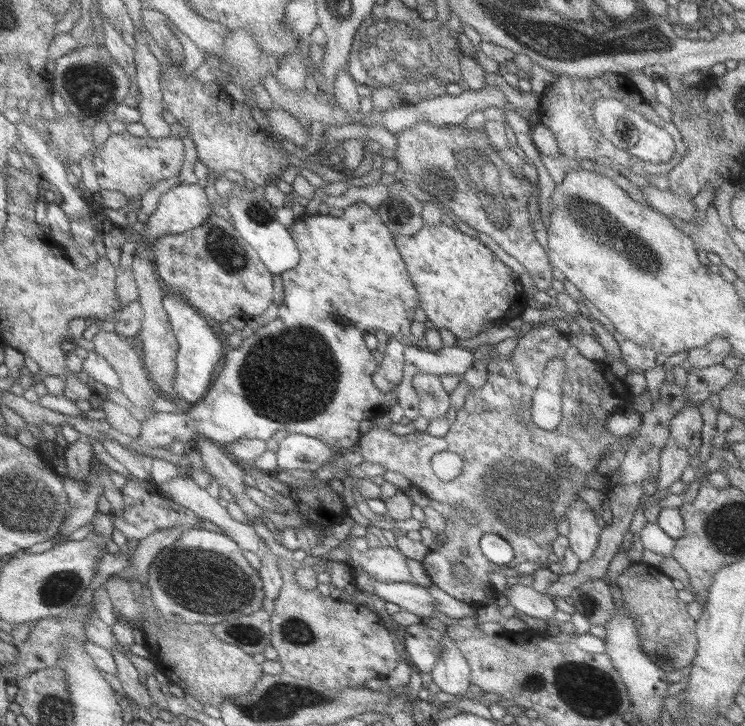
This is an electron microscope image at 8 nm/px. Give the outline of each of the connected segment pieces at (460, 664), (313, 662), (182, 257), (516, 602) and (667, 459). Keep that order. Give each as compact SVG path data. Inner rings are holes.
M448 636L443 641L441 658L429 674L432 675L432 684L442 693L459 698L469 693L472 671L460 650Z
M280 559L279 567L284 576L284 590L280 597L274 600L275 610L272 615L273 642L279 651L279 660L283 663L285 672L296 678L320 682L333 690L348 688L366 688L364 681L368 679L383 679L398 667L398 654L394 650L394 640L388 630L378 624L378 616L366 605L352 603L351 600L340 600L324 596L318 589L302 588L296 578L298 565L287 559Z
M214 214L195 230L161 237L152 252L160 280L168 290L183 297L206 319L225 323L234 317L262 318L274 303L274 272L226 218Z
M517 583L507 587L503 593L508 598L508 604L512 604L522 614L538 618L538 620L553 620L556 613L554 598L540 593L533 586Z
M669 437L660 454L660 471L658 471L657 488L668 493L668 487L681 479L686 466L690 463L687 450L679 448L677 442Z

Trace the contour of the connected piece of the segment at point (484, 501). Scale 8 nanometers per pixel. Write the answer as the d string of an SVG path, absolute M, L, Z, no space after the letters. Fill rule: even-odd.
M536 326L532 328L532 330L529 330L527 333L524 333L522 337L519 337L517 346L514 348L510 356L499 356L496 347L491 348L490 357L485 361L487 368L487 380L485 384L480 388L469 386L469 393L465 396L464 406L462 406L457 411L456 420L454 423L452 423L452 425L449 425L449 431L444 436L440 438L433 437L432 435L426 433L426 431L415 431L414 433L409 433L403 436L396 435L392 433L388 427L391 423L390 417L388 417L388 415L384 415L378 417L375 420L376 425L369 428L367 433L362 433L361 440L357 442L358 446L356 446L356 449L360 452L361 455L364 456L364 461L367 463L380 464L380 466L382 466L382 468L386 468L386 471L388 470L388 472L400 472L402 476L406 477L406 480L410 480L411 484L416 486L416 488L419 488L420 491L424 492L424 494L426 494L429 499L440 501L442 503L448 503L448 505L450 505L450 507L454 507L454 509L456 509L456 507L464 507L468 509L470 513L472 513L472 519L474 519L472 524L464 522L462 518L446 518L445 530L443 531L446 533L446 538L444 539L442 546L440 546L438 550L429 551L429 553L424 557L424 560L421 562L423 564L424 570L426 570L427 574L431 578L432 585L438 587L440 590L448 592L448 594L450 596L454 596L454 598L460 598L460 596L462 596L461 601L470 606L474 603L482 603L486 605L493 600L490 591L486 593L486 591L484 592L481 590L482 586L488 584L488 574L491 572L496 572L500 569L514 568L515 566L517 567L520 563L526 561L536 564L537 569L548 567L553 568L553 565L548 562L548 555L550 552L552 552L552 541L559 535L558 530L556 530L556 524L558 524L560 519L566 520L566 509L568 509L568 505L570 505L570 503L581 500L578 492L580 492L580 490L583 488L588 488L586 486L588 473L592 472L592 470L598 472L598 465L600 461L605 457L611 456L610 454L604 454L608 445L614 445L621 442L622 438L616 438L616 436L612 436L612 434L608 434L608 432L606 432L606 419L608 419L608 417L614 412L614 408L616 408L617 403L623 400L622 396L626 396L626 394L624 394L626 388L620 384L621 380L616 378L616 374L610 371L608 365L604 364L603 362L592 361L588 360L588 358L584 358L584 356L578 352L578 349L576 349L576 347L572 346L572 343L570 343L568 333L569 332L566 329L560 329L560 326ZM554 357L558 357L564 360L564 365L566 365L564 380L562 380L562 420L560 421L560 424L554 428L554 430L542 430L542 428L538 428L531 420L532 394L534 394L534 389L536 389L538 383L540 382L540 377L544 375L544 367L546 367L546 363L548 363L550 359L554 359ZM443 451L454 452L455 454L458 454L460 459L463 461L463 467L460 471L460 474L458 474L454 480L450 480L450 482L444 482L443 480L440 480L431 469L432 456ZM561 455L564 455L565 462L565 469L562 470L564 477L561 477L557 471L557 466L560 464L560 462L556 461L558 461L558 458ZM484 533L496 533L498 536L502 537L504 540L511 544L515 555L508 564L498 566L493 562L490 562L490 560L488 560L482 554L481 548L479 547L479 542ZM456 563L462 563L462 565L468 569L468 580L466 580L466 582L462 582L462 584L458 584L454 590L447 590L445 586L447 584L449 585L450 582L454 580L452 578L451 572L453 566L456 565Z

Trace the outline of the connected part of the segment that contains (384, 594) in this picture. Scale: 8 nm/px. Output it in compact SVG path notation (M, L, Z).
M371 579L373 594L385 602L397 604L402 611L412 612L420 618L428 618L435 614L434 600L424 587L412 582L383 583Z

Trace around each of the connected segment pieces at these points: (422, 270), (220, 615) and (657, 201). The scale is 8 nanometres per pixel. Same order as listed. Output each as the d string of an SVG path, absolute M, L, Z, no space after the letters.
M424 225L413 236L396 234L393 240L417 288L419 308L438 330L444 328L457 339L474 338L484 324L519 318L528 307L523 284L514 271L490 248L456 227Z
M204 528L186 530L178 541L162 550L150 568L149 587L160 615L177 623L216 625L232 617L248 616L262 610L267 597L263 578L246 559L240 544L226 533Z
M651 185L644 186L640 190L644 201L657 212L676 215L684 222L689 222L693 218L695 209L691 202L692 198L678 197Z

